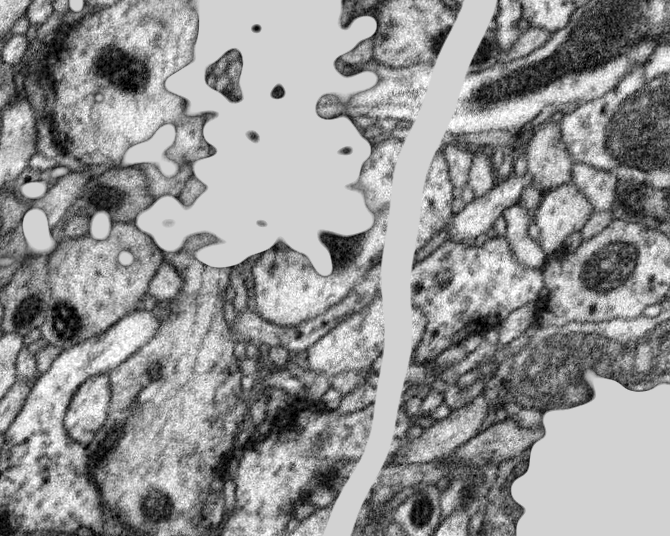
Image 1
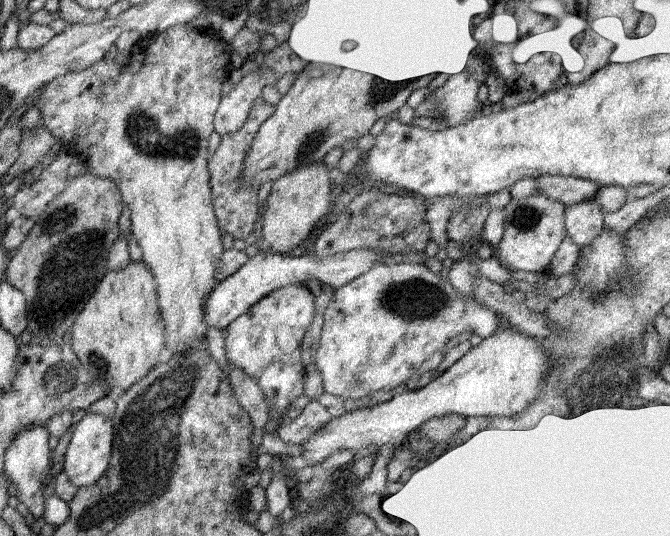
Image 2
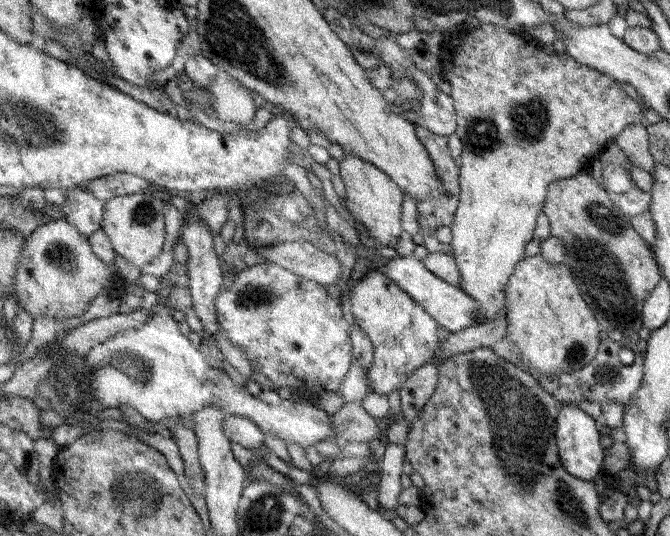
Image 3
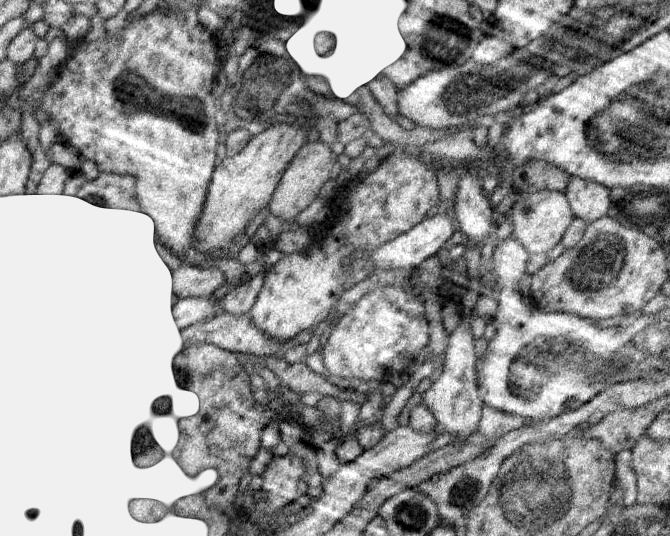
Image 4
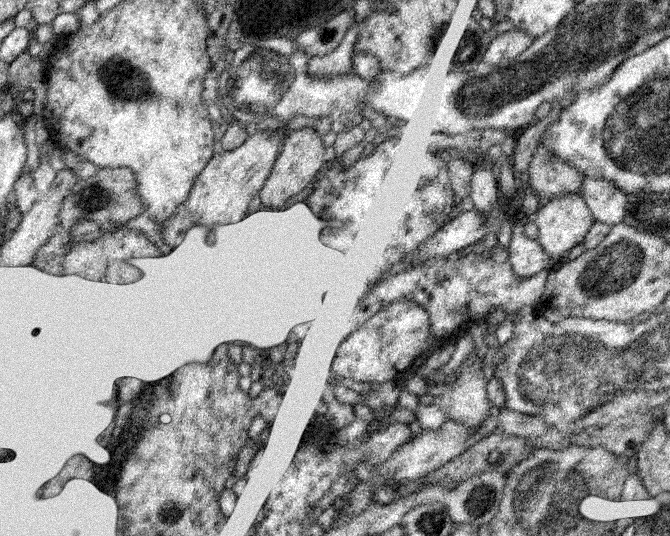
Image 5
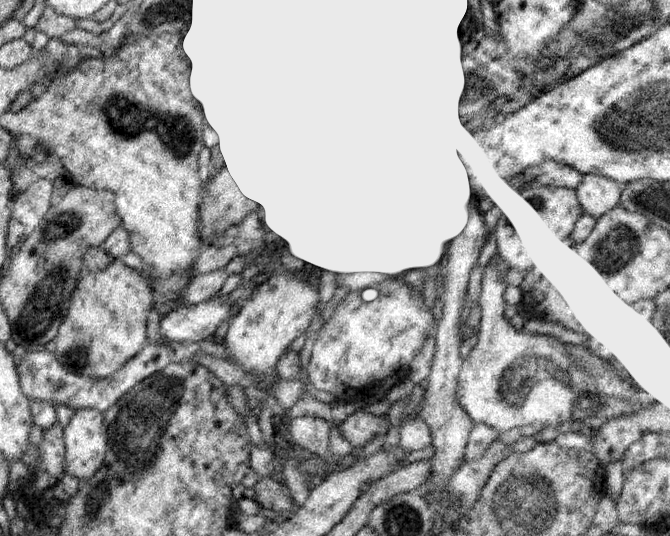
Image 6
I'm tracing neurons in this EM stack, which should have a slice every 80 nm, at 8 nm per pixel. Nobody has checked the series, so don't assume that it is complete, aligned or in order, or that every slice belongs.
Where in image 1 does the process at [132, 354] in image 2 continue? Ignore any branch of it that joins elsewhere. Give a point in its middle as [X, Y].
[95, 279]

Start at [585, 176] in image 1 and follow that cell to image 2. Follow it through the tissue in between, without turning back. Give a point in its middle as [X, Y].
[584, 220]

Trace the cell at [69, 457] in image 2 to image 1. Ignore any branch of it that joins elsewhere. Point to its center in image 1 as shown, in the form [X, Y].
[87, 412]

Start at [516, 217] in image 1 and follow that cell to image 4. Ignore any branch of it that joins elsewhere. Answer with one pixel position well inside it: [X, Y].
[539, 366]

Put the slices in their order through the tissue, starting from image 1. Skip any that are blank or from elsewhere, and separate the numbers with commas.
1, 5, 4, 6, 3, 2

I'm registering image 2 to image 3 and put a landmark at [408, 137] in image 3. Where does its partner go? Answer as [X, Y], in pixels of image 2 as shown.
[261, 137]

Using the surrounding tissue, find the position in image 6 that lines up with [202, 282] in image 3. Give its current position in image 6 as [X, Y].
[456, 292]

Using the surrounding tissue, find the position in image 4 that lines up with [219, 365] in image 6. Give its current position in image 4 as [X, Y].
[234, 351]

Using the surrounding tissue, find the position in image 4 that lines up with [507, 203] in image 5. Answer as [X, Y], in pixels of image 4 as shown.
[490, 195]

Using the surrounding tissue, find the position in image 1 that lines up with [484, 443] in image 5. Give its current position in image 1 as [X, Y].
[477, 438]

